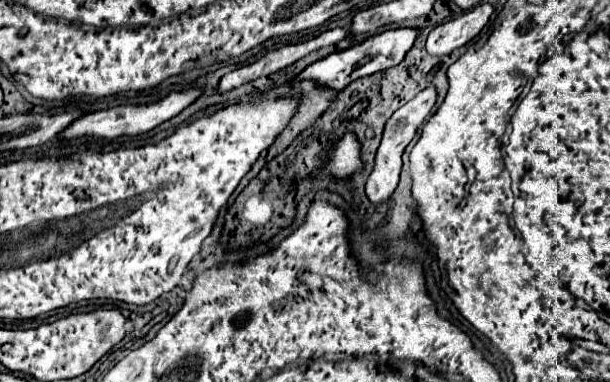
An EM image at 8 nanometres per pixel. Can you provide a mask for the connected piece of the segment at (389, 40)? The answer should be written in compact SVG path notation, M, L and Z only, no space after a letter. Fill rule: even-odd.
M391 28L391 30L385 30L381 34L375 34L371 38L367 38L365 42L361 44L355 44L347 50L341 50L341 52L333 52L329 54L327 58L323 60L317 60L315 64L307 66L301 74L299 74L299 80L303 78L313 78L317 80L319 84L327 84L331 88L337 88L337 90L343 90L347 84L351 84L353 80L357 78L363 78L363 76L371 76L375 72L381 72L381 70L387 70L391 66L397 66L405 54L411 50L411 46L415 44L419 36L419 30L417 28Z

